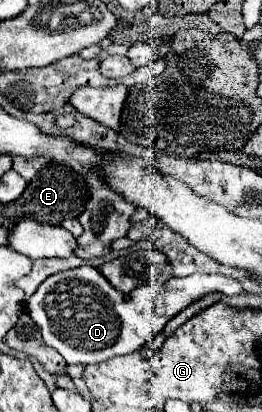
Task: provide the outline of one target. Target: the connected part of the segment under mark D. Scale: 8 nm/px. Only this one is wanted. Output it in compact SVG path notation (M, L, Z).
M81 266L49 276L27 300L25 312L43 332L45 344L55 348L67 364L97 364L111 356L127 356L141 350L165 324L181 310L211 292L225 296L241 294L237 280L221 274L197 272L185 278L173 278L165 284L143 284L129 294L115 290L93 266Z

